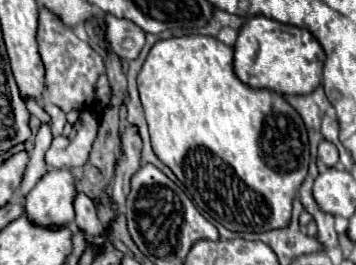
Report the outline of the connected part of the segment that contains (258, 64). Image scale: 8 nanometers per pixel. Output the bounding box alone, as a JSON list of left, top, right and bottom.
[234,16,326,94]

